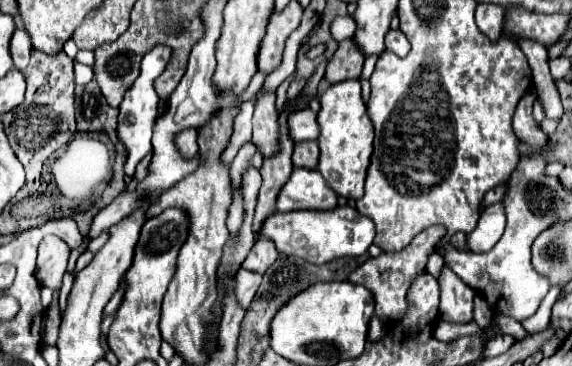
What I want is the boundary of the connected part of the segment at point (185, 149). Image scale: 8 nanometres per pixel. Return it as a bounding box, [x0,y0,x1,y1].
[178,129,198,159]

